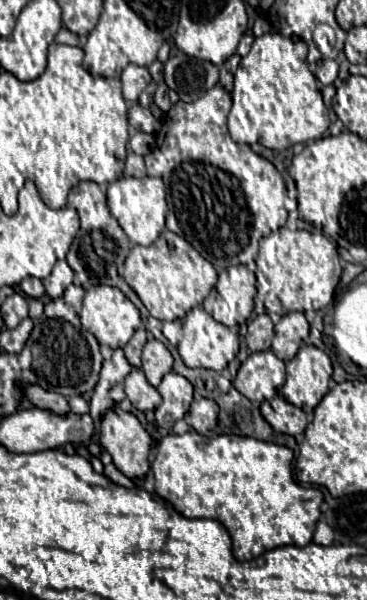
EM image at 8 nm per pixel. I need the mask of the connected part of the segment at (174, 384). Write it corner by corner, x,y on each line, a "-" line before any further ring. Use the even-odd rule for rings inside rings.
171,371
163,377
157,391
163,397
163,403
155,411
155,419
157,419
159,427
169,429
171,425
167,425
163,417
171,415
173,421
179,421
185,417
185,413
189,411
189,405
193,401
193,385
185,377

